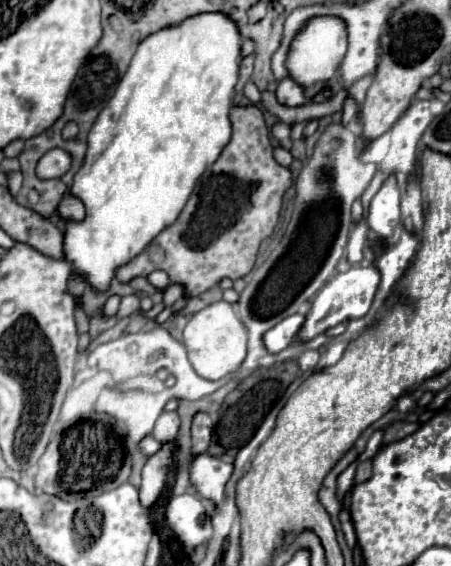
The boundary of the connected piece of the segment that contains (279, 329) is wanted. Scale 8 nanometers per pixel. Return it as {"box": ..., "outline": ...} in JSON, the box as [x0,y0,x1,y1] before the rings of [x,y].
{"box":[262,315,302,353],"outline":[[[290,315],[282,319],[278,325],[274,325],[272,329],[268,329],[262,341],[270,353],[278,353],[286,349],[288,345],[292,345],[294,333],[298,333],[300,327],[302,327],[302,315]]]}

